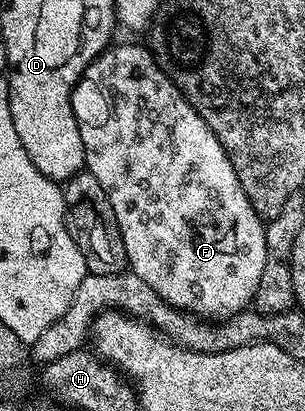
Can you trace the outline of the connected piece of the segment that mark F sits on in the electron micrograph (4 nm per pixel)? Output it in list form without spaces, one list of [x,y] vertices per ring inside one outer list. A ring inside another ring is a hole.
[[[109,44],[103,53],[98,54],[93,61],[84,68],[84,74],[72,88],[72,110],[74,119],[78,123],[78,135],[82,135],[84,148],[84,164],[87,172],[98,179],[102,191],[110,199],[110,207],[114,211],[114,221],[118,223],[118,231],[122,235],[122,245],[126,247],[128,256],[127,268],[138,279],[142,279],[149,287],[154,287],[166,303],[183,309],[185,313],[195,313],[205,319],[223,319],[241,313],[249,308],[256,300],[258,279],[262,279],[262,267],[266,267],[266,228],[265,222],[254,211],[250,199],[246,199],[246,191],[242,191],[242,183],[238,183],[238,175],[234,175],[234,167],[214,131],[206,127],[202,115],[194,111],[194,107],[182,95],[180,88],[169,79],[160,69],[151,48],[144,45],[116,45]]]

